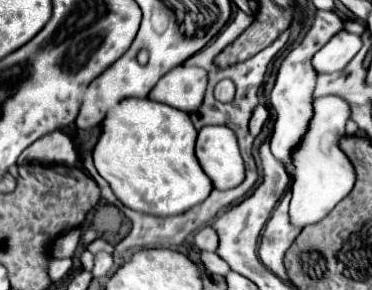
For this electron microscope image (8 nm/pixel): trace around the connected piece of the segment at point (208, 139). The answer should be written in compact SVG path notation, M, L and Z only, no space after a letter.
M202 127L196 141L196 157L214 189L232 189L244 181L244 161L236 133L222 127Z

